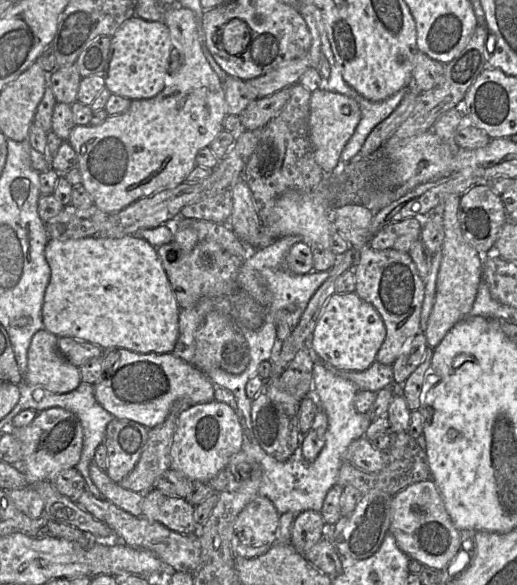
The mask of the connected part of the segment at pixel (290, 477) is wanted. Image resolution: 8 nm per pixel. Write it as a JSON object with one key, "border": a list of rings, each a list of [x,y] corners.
{"border":[[[322,360],[314,362],[312,395],[317,400],[320,408],[322,408],[327,415],[328,428],[326,431],[325,445],[315,461],[311,463],[308,463],[303,459],[290,458],[285,462],[276,460],[274,457],[266,453],[258,443],[253,432],[251,419],[250,427],[248,427],[246,421],[241,421],[243,431],[243,443],[241,450],[248,456],[253,457],[262,468],[262,481],[259,487],[259,495],[267,497],[274,504],[280,515],[286,512],[301,513],[306,510],[313,510],[321,514],[324,499],[328,491],[337,483],[338,472],[345,460],[345,453],[349,445],[354,440],[363,437],[368,426],[372,422],[367,413],[359,413],[355,408],[354,398],[358,391],[358,386],[356,386],[353,382],[332,373],[329,369],[326,368],[325,363]]]}

